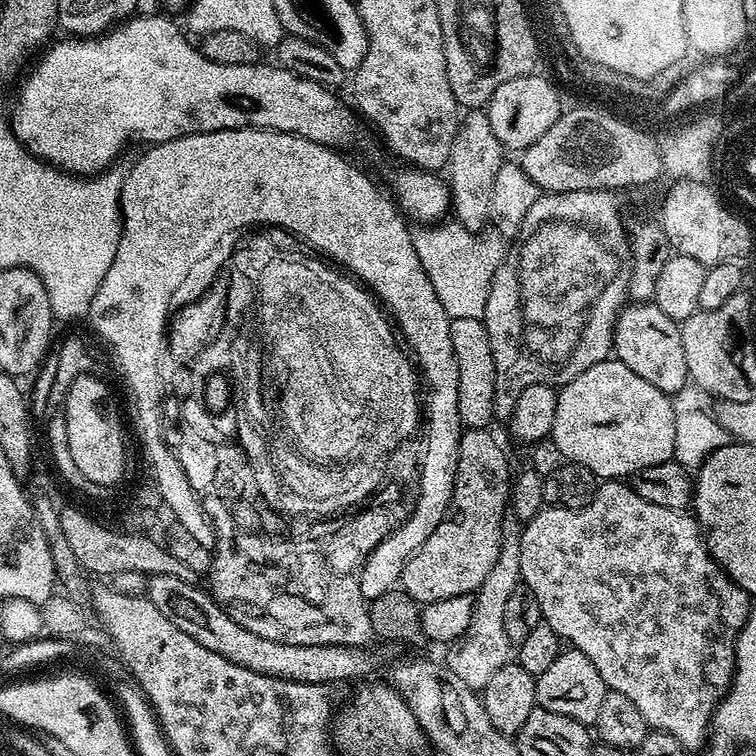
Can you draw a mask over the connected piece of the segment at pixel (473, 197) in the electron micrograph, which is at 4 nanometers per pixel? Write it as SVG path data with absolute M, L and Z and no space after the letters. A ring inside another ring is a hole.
M472 110L461 119L460 128L450 150L446 183L450 189L450 212L456 215L455 223L476 234L483 224L489 223L490 201L494 191L494 178L506 162L506 149L498 142L494 129L490 126L487 111Z

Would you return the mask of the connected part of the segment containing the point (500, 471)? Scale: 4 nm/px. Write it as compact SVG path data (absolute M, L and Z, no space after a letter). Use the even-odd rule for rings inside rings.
M464 428L458 446L458 470L450 506L438 522L438 530L406 562L399 587L423 606L446 598L472 596L486 582L486 574L498 562L500 542L504 539L504 517L510 504L514 479L508 469L504 448L488 428Z

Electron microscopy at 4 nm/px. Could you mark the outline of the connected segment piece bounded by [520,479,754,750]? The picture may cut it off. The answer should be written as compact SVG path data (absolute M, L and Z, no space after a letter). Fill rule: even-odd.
M623 479L605 480L597 487L590 506L582 510L546 506L535 518L523 525L520 533L520 579L523 587L531 592L538 602L541 621L551 626L565 645L586 654L586 658L594 662L598 674L602 674L604 685L619 694L626 694L626 697L638 706L638 711L649 729L678 738L685 750L705 747L716 708L728 692L728 687L732 684L732 673L736 671L736 639L740 637L742 626L748 621L748 613L753 611L754 604L748 592L739 588L732 581L732 577L722 571L720 563L709 554L695 515L646 502L646 498L638 498L631 483Z

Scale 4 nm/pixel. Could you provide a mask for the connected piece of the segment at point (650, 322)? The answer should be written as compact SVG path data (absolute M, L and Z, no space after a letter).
M632 302L621 308L612 335L612 351L615 359L630 366L630 370L634 370L638 378L646 378L650 386L658 386L658 390L677 394L676 392L683 390L684 384L689 383L680 324L666 318L666 314L662 314L662 310L658 310L656 304Z

